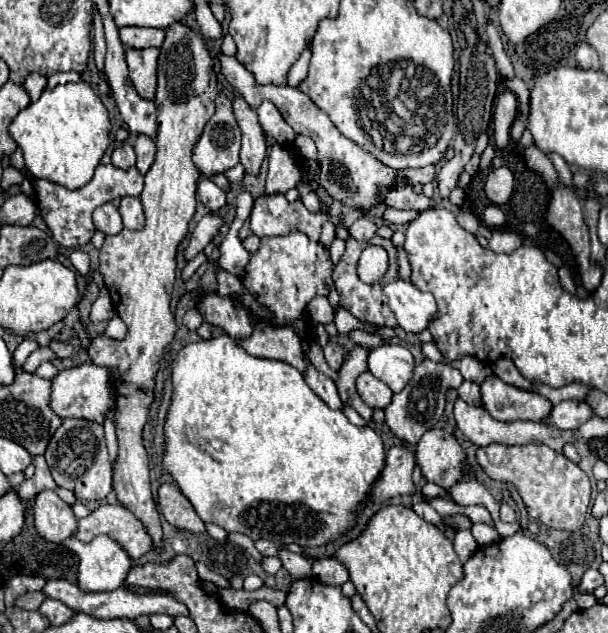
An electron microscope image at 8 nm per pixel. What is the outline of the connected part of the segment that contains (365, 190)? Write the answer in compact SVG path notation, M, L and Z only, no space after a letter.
M220 52L216 58L220 62L220 70L222 70L224 78L236 88L236 92L252 108L258 108L262 100L274 102L274 106L280 110L282 118L294 128L296 134L306 134L316 142L318 164L320 164L320 184L334 200L340 200L344 206L354 206L354 208L366 210L366 208L378 204L376 202L378 190L384 190L390 184L398 182L394 168L382 164L378 158L374 158L372 154L362 150L358 144L354 144L346 136L342 136L338 132L338 128L332 124L332 120L328 118L328 114L324 114L320 108L316 108L316 104L312 104L312 100L300 88L256 84L252 72L248 72L244 68L244 64L240 64L234 56L226 56Z

